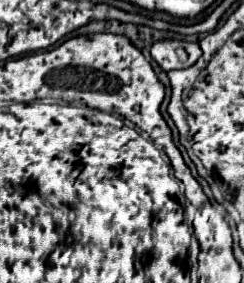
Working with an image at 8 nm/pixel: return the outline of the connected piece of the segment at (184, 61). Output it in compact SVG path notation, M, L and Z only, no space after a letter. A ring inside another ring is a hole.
M162 39L152 43L150 55L164 71L172 71L172 69L186 69L194 65L202 55L202 51L198 43L180 41L180 39Z

